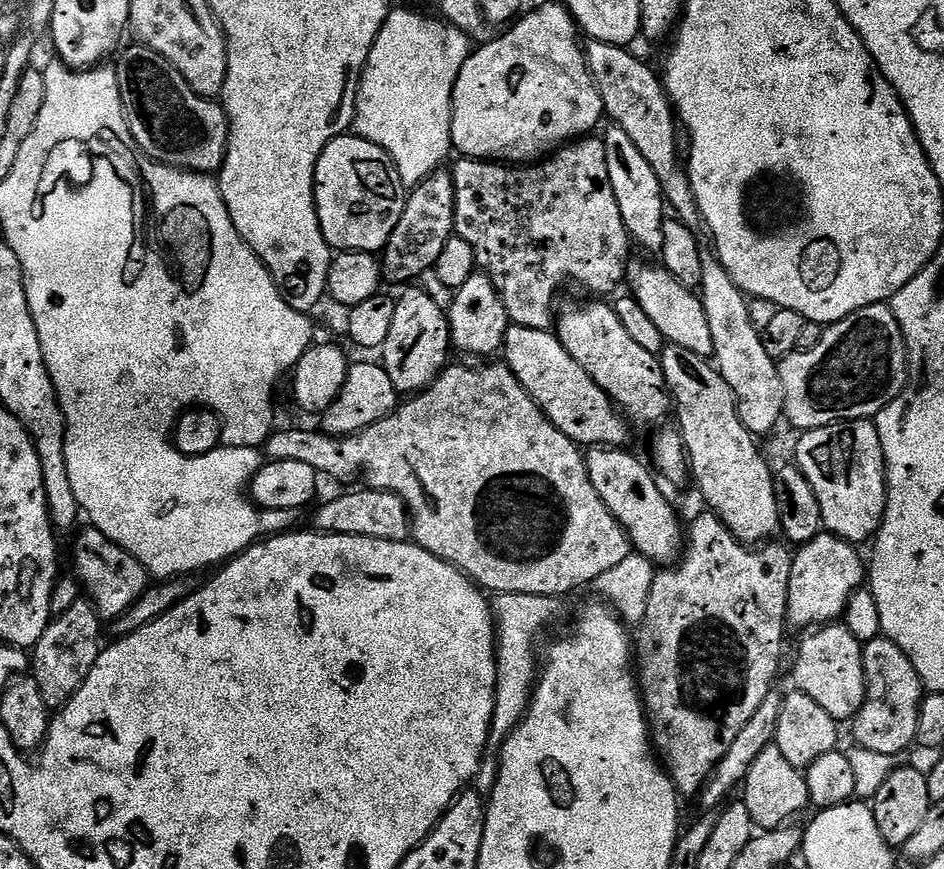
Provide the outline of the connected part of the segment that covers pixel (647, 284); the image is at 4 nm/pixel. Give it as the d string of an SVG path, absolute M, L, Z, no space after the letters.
M629 263L626 280L629 285L632 283L631 295L640 303L642 310L646 310L646 318L658 326L669 345L685 348L705 358L713 355L714 338L710 334L710 322L706 322L706 310L693 289L678 282L678 278L659 263Z

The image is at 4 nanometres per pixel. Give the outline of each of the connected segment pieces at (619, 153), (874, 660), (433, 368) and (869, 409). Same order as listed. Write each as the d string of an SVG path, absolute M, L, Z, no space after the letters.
M608 126L602 133L606 146L606 166L610 170L610 186L614 186L614 198L618 198L618 210L622 210L622 222L626 226L631 243L652 254L662 250L662 226L666 219L666 205L658 174L650 170L650 162L642 158L638 146L626 135L626 130Z
M882 634L863 645L864 673L866 674L866 698L856 719L851 721L852 736L859 747L879 754L899 757L908 747L916 744L918 714L926 689L914 670L914 662L894 642Z
M420 286L409 287L398 296L394 322L382 349L382 365L400 394L415 394L430 387L449 363L448 348L452 344L445 309L440 308L434 298L430 298L427 290L416 287Z
M887 303L871 304L837 324L825 327L822 342L814 350L791 352L778 364L780 381L784 391L784 416L799 430L825 428L845 420L867 420L875 418L894 398L904 393L908 385L910 365L904 335Z

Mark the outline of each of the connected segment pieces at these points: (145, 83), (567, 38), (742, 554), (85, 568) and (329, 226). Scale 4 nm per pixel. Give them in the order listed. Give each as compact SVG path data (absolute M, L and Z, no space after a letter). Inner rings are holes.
M139 42L133 45L119 53L120 61L115 61L114 67L128 129L137 148L145 156L171 168L219 173L228 153L228 116L223 103L199 96L158 50L150 50Z
M556 2L556 4L544 4L541 8L534 9L533 12L527 12L525 11L511 27L504 30L509 30L509 32L501 31L496 39L490 41L488 44L479 45L469 55L468 61L462 66L462 70L458 74L456 91L454 93L454 148L455 151L460 151L459 155L461 157L503 158L509 165L524 166L529 163L528 156L534 155L536 148L552 148L548 150L559 149L562 142L575 142L585 134L591 133L593 131L592 124L596 124L599 120L602 120L598 86L588 69L588 63L584 57L582 40L578 35L578 25L573 20L571 12L560 2Z
M704 510L692 525L687 525L686 543L678 566L668 566L657 571L654 582L650 586L646 614L638 625L640 633L637 636L635 633L634 636L634 660L638 665L638 687L642 693L644 714L648 718L648 730L653 749L681 797L699 797L700 791L711 778L712 771L716 769L716 764L722 762L726 750L730 750L731 744L734 743L734 738L742 734L742 726L750 722L754 710L758 710L758 706L762 706L762 702L774 690L775 684L772 683L780 672L780 659L784 656L784 628L786 629L788 619L788 591L793 558L793 553L783 543L780 543L781 545L776 543L768 542L763 546L744 544L737 536L732 535L715 512Z
M88 526L76 540L76 572L83 591L94 601L101 621L114 622L129 612L136 600L150 587L150 574L122 546L106 538L97 528ZM89 592L89 593L88 593Z
M345 134L330 141L318 158L316 213L333 250L379 253L402 218L405 199L406 189L394 162L374 142Z

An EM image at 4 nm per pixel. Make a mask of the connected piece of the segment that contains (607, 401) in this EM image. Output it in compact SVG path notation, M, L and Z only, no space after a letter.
M512 324L504 336L503 359L518 382L534 398L534 402L546 414L546 418L562 434L566 434L578 446L623 445L626 421L614 407L609 396L570 358L555 331L543 328L534 330Z

